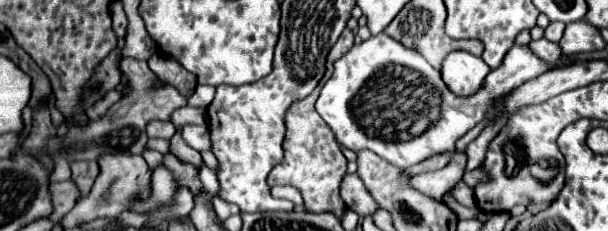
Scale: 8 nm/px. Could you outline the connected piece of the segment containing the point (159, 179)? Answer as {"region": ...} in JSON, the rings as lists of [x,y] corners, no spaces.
{"region":[[[159,166],[159,168],[153,170],[151,186],[153,186],[153,192],[151,192],[149,200],[137,202],[137,204],[133,202],[133,206],[131,206],[133,212],[149,212],[149,210],[153,210],[155,206],[169,204],[171,198],[173,198],[173,194],[175,194],[175,188],[177,188],[179,184],[173,180],[171,172],[169,172],[165,166]]]}

